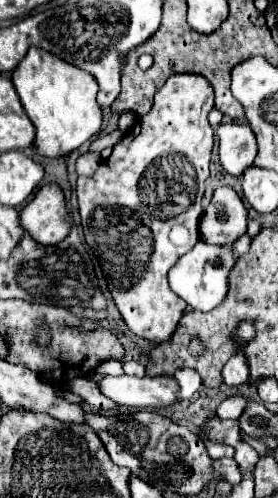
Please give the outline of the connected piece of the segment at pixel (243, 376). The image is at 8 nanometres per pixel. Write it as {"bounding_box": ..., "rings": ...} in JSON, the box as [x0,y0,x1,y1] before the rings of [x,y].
{"bounding_box":[223,352,249,386],"rings":[[[237,352],[223,366],[223,378],[225,378],[225,384],[229,384],[229,386],[239,386],[239,384],[247,382],[247,378],[249,378],[249,364],[247,364],[247,358],[241,352]]]}

